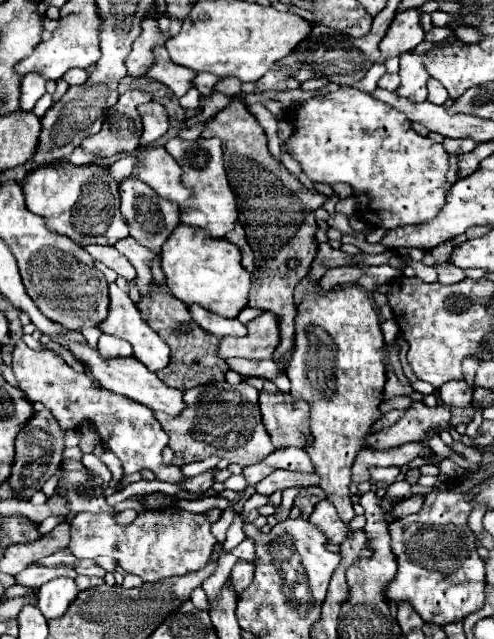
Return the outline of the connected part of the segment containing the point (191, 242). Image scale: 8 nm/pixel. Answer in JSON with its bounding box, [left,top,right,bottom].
[160,222,252,336]

